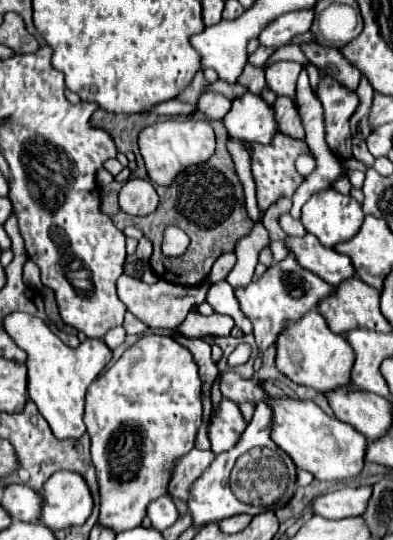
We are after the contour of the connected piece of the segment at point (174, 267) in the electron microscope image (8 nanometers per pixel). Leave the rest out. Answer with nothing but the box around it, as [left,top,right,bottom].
[101,120,253,284]

